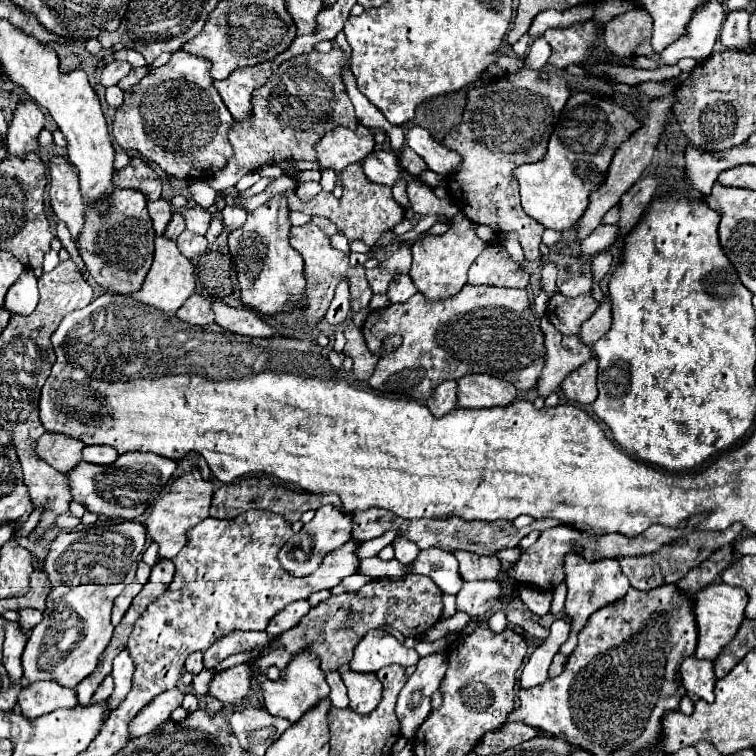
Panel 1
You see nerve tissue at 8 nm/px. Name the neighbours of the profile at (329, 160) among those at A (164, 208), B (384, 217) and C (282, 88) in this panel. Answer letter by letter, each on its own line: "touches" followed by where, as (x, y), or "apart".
A: apart
B: touches (348, 165)
C: touches (327, 132)

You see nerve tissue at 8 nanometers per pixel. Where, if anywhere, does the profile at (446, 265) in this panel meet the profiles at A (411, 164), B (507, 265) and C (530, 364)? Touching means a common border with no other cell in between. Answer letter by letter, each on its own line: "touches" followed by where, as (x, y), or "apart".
A: apart
B: touches (474, 261)
C: touches (444, 297)

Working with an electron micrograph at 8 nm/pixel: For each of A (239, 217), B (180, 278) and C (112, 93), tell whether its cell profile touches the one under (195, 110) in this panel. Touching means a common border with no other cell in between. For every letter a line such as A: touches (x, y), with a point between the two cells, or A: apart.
A: apart
B: apart
C: touches (122, 101)

